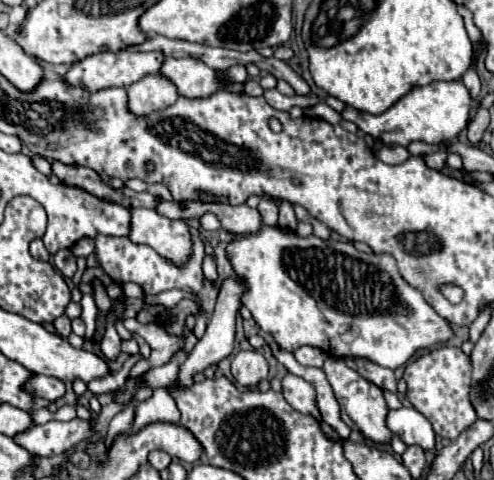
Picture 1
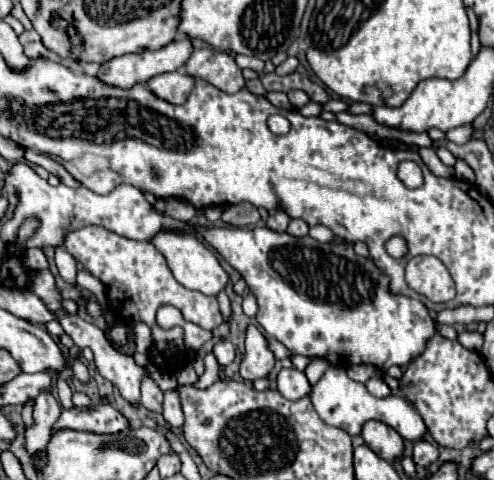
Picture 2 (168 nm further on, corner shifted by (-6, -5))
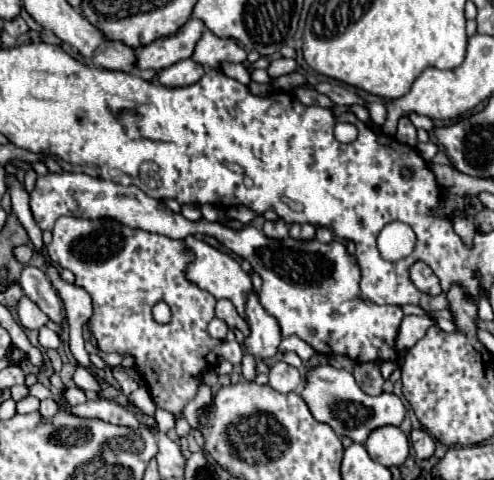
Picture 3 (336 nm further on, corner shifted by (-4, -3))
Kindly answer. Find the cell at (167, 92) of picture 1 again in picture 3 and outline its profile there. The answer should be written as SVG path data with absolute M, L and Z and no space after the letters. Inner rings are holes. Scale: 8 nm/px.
M181 60L165 70L157 72L157 82L167 88L183 88L201 80L205 68L193 60Z

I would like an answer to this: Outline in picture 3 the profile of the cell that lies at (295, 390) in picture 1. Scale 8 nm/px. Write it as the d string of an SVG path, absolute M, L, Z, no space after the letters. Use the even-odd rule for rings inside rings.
M277 362L273 364L271 372L269 372L269 386L281 394L289 394L295 392L303 382L303 376L297 368L285 364L285 362Z

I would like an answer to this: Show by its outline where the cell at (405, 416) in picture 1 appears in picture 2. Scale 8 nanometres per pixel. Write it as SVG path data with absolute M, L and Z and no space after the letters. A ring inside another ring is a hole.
M331 366L321 380L313 386L313 394L311 394L311 402L319 414L319 418L329 424L329 426L337 426L341 430L345 430L349 436L359 436L361 428L365 422L369 420L379 420L385 422L387 426L391 426L393 430L397 430L405 440L421 440L423 434L427 432L421 416L417 414L417 410L411 406L409 400L399 398L399 396L387 396L387 398L375 398L367 392L365 384L355 382L347 376L347 372L339 366Z

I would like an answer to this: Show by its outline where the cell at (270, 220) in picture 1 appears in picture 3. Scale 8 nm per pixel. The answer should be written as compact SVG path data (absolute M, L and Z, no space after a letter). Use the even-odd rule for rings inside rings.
M279 218L279 220L275 220L275 222L265 222L265 226L263 226L263 232L269 236L269 238L287 238L289 236L289 224L283 220L283 218Z

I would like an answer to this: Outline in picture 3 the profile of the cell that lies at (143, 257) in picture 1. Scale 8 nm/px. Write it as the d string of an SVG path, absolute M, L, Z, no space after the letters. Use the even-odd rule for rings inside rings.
M63 216L55 222L47 256L53 264L69 268L75 274L75 284L91 294L95 314L89 320L89 330L99 350L133 356L157 408L177 414L193 398L201 372L215 368L221 360L229 360L231 364L241 362L243 352L239 344L227 344L207 334L207 324L215 318L217 300L185 278L189 254L185 254L181 240L133 230L115 220ZM95 232L105 232L109 242L103 236L97 242L85 240ZM157 300L165 300L173 310L171 322L163 328L151 328L151 308Z

